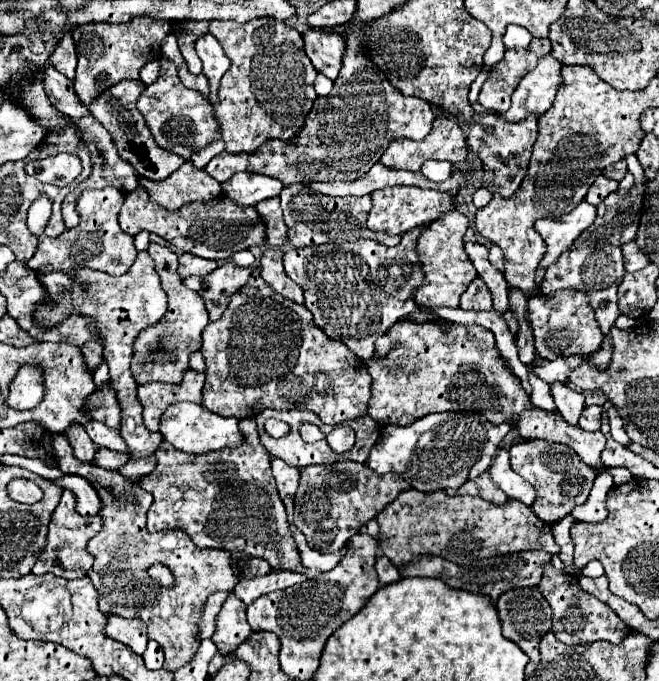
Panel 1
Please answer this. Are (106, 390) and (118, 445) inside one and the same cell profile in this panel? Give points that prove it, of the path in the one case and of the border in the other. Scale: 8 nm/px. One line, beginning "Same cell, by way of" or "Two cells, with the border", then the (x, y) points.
Two cells, with the border (90, 420), (101, 422), (108, 428), (114, 429), (115, 431), (119, 432)

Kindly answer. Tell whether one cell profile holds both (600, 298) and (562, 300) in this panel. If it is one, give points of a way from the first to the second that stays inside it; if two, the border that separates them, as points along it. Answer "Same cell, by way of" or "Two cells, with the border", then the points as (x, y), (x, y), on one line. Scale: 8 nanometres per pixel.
Two cells, with the border (537, 293), (541, 295), (552, 295), (557, 291), (564, 290), (582, 291), (588, 297), (592, 310), (595, 310), (596, 318), (599, 320), (600, 326)

